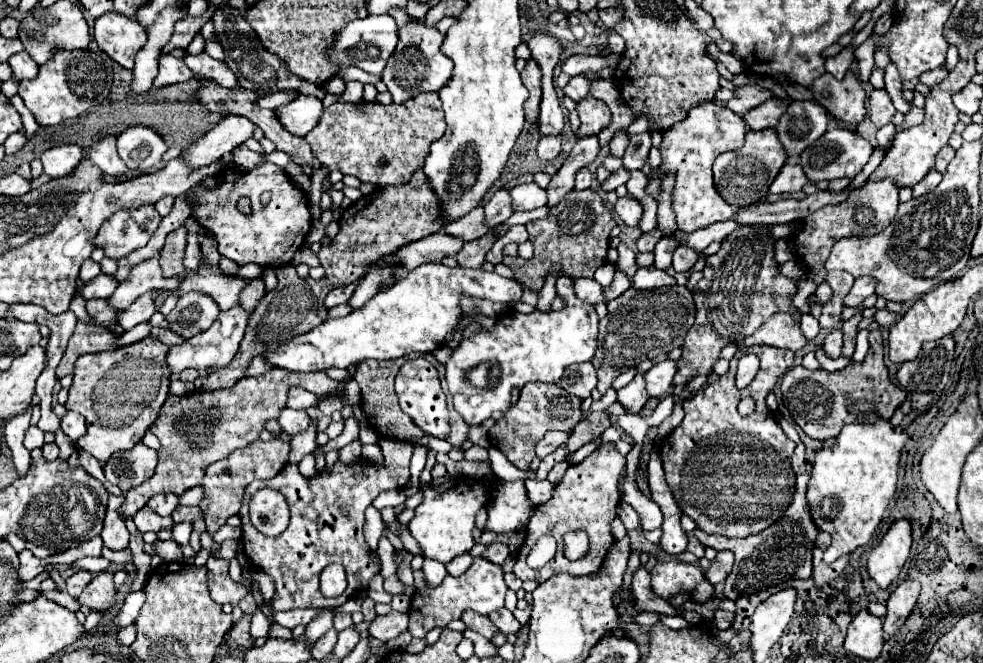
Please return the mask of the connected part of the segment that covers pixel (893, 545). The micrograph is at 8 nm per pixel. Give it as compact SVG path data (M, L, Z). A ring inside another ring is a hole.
M898 519L890 525L882 541L870 551L868 573L870 577L886 589L904 567L912 545L912 527L906 519Z

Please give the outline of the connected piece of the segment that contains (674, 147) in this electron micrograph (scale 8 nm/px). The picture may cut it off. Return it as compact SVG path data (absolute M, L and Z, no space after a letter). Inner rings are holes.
M704 103L700 107L692 107L690 115L674 123L670 131L664 133L664 141L660 145L662 153L662 167L666 173L676 173L676 187L674 187L674 213L678 229L684 233L694 233L702 227L708 227L718 221L726 221L734 217L732 207L718 195L714 181L712 181L712 163L720 153L734 151L744 145L744 135L748 127L744 119L732 113L726 105L720 103Z

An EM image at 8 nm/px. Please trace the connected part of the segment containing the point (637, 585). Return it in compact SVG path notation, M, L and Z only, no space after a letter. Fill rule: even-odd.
M638 569L632 579L632 597L636 611L656 611L666 615L678 615L676 609L664 603L650 587L650 573L646 569Z

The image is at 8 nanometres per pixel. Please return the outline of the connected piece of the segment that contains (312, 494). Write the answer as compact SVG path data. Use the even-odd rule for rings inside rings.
M378 439L378 445L384 455L384 465L374 465L366 459L358 459L350 465L336 461L332 469L316 471L314 477L304 477L298 471L298 465L286 465L280 475L267 481L256 480L244 491L244 501L240 509L242 519L242 549L252 561L254 567L260 567L276 581L276 593L272 597L272 605L278 611L288 611L296 607L340 607L350 597L362 593L370 579L380 571L380 565L376 565L370 559L370 547L364 541L362 527L364 527L364 511L372 503L372 499L380 491L388 489L400 489L410 481L410 459L414 453L412 443L400 443L394 439ZM270 488L280 491L290 507L290 525L288 529L278 537L266 537L260 535L250 519L248 519L248 501L250 495L256 493L256 489ZM340 563L346 569L348 575L348 587L340 597L324 597L320 593L318 581L320 573L326 565Z

